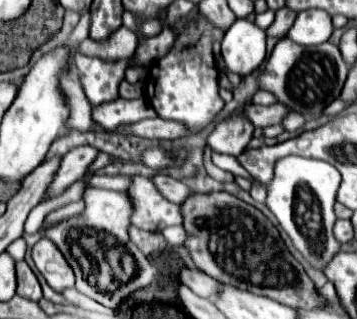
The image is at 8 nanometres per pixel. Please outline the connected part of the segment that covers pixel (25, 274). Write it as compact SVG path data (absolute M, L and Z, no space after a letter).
M25 260L17 262L17 294L27 300L41 300L41 286Z

